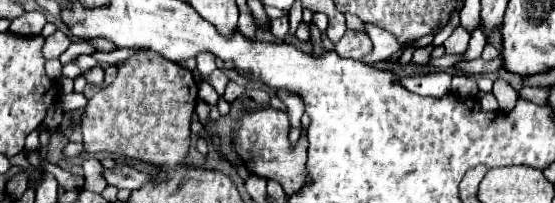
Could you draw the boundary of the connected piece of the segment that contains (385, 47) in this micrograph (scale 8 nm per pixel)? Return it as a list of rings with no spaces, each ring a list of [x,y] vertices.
[[[365,25],[365,29],[367,29],[371,41],[373,41],[373,51],[369,55],[361,57],[359,61],[367,63],[367,65],[373,65],[377,61],[383,61],[383,59],[391,57],[395,51],[401,49],[401,45],[397,43],[395,35],[391,35],[389,31],[383,31],[383,29],[375,27],[375,25]]]

